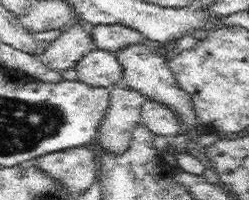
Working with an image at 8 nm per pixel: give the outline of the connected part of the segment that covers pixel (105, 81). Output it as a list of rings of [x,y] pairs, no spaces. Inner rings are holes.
[[[95,48],[87,52],[77,63],[78,81],[93,87],[113,86],[123,75],[121,63],[113,52]]]

